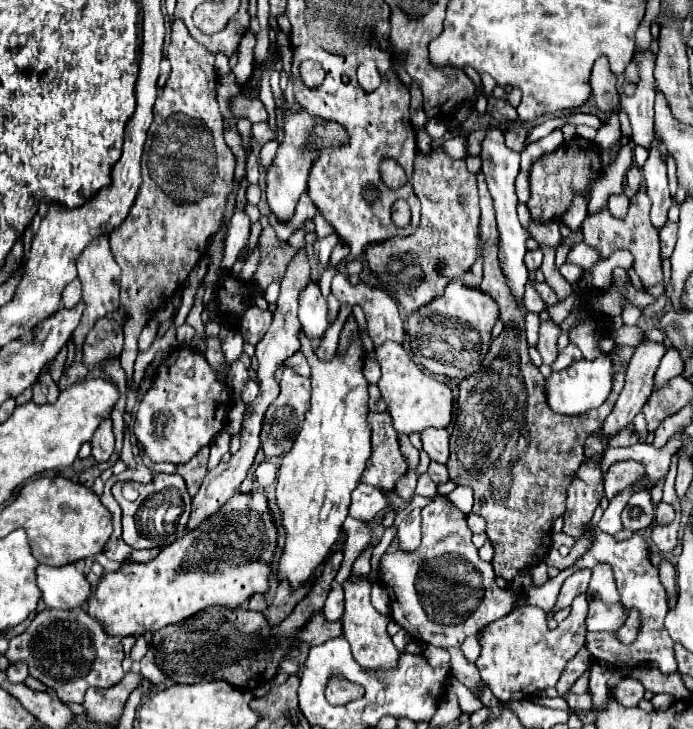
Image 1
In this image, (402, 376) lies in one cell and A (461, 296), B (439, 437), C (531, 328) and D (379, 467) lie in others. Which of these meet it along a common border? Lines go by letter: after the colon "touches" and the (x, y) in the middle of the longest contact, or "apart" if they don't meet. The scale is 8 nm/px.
A: touches (420, 366)
B: touches (432, 427)
C: apart
D: touches (391, 421)

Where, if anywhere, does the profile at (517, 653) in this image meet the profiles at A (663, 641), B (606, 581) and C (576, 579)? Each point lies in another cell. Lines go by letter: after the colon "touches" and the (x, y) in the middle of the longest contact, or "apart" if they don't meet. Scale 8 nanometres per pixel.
A: touches (534, 606)
B: touches (587, 613)
C: touches (575, 597)

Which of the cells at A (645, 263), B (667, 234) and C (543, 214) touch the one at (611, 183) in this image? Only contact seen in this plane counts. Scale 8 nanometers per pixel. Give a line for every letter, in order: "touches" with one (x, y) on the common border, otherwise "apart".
A: touches (597, 210)
B: apart
C: touches (595, 183)

